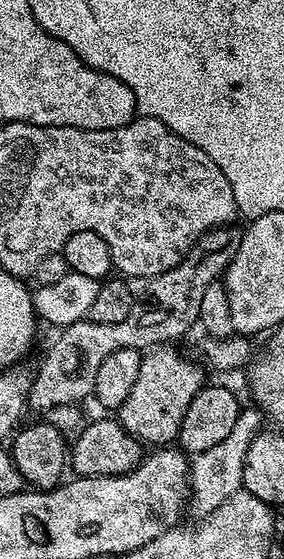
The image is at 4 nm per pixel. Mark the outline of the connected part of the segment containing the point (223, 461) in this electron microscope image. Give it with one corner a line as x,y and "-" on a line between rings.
254,407
241,408
238,420
234,423
229,436
220,441
211,449
193,456
189,462
188,487
192,489
190,503
200,515
213,511
224,500
228,500
236,491
241,490
242,469
244,468
246,449
256,434
261,432
261,421
264,421
261,412

